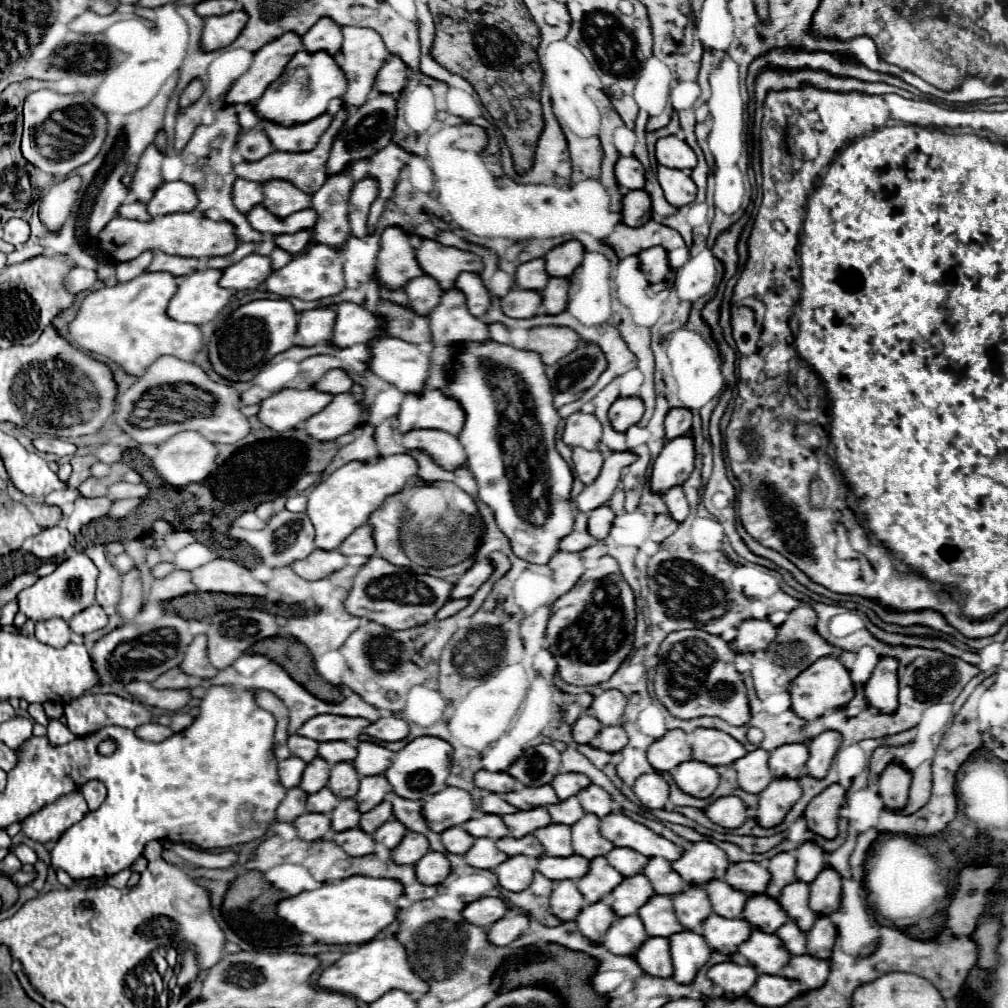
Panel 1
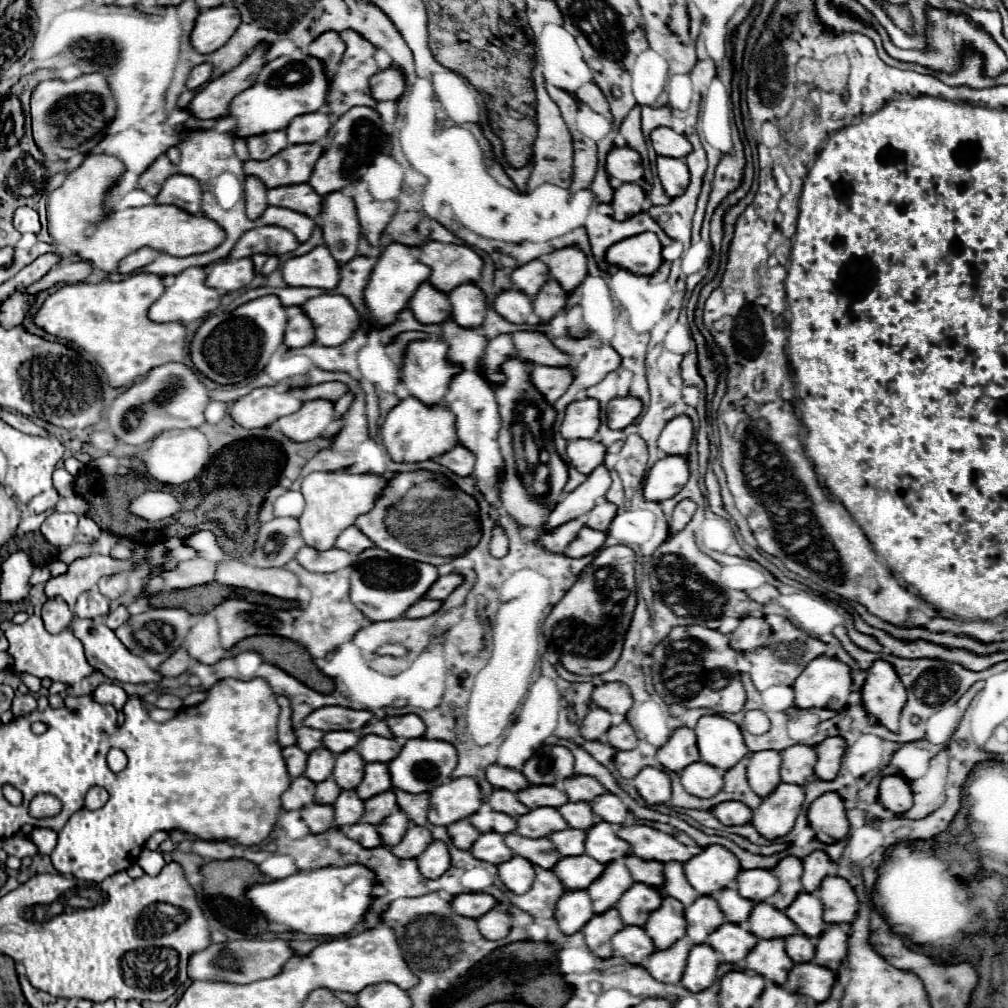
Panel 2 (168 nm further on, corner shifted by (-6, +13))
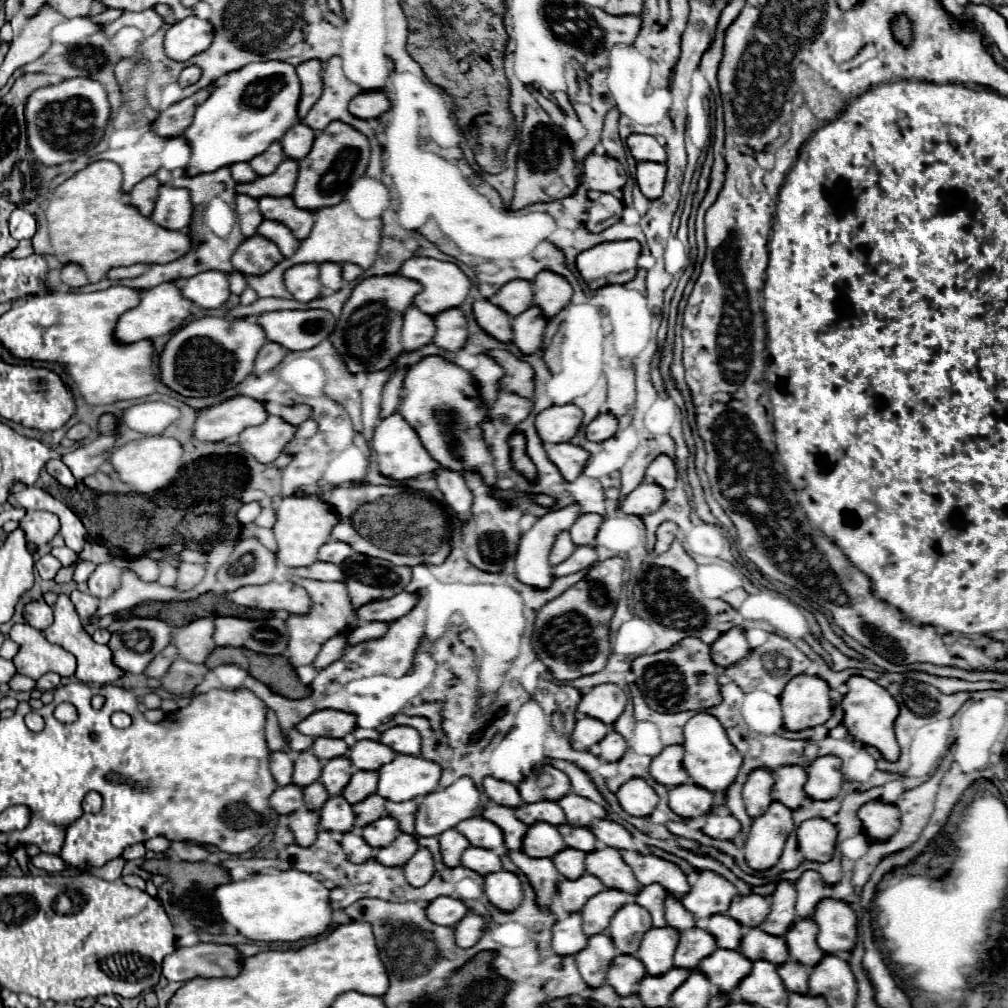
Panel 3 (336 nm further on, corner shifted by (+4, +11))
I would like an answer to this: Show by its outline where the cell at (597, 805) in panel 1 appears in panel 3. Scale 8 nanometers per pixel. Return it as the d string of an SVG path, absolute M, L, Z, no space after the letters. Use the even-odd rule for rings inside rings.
M602 818L602 820L596 820L592 822L590 830L594 832L594 836L606 844L606 846L614 846L614 848L626 848L626 850L634 850L634 844L632 844L632 838L628 834L628 830L620 824L616 824L614 820L610 818Z

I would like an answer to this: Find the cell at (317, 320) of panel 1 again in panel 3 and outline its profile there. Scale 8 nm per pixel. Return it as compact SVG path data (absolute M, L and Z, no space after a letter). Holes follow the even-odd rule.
M266 342L262 346L262 350L258 352L258 358L256 358L256 364L254 364L254 370L256 374L264 374L268 370L272 370L274 366L278 366L282 362L282 358L288 354L288 350L276 342Z

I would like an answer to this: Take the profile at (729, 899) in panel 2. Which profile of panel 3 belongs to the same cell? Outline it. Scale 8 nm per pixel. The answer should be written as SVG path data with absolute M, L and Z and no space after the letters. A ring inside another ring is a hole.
M718 914L716 916L716 932L710 930L714 934L714 938L718 940L718 946L732 946L738 948L740 938L744 934L744 926L740 922L736 922L732 916L728 914Z

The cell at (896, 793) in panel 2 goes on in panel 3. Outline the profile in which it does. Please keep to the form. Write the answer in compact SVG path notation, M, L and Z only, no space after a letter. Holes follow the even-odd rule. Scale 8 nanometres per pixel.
M872 800L858 810L864 832L874 840L888 840L900 828L900 810L894 804Z

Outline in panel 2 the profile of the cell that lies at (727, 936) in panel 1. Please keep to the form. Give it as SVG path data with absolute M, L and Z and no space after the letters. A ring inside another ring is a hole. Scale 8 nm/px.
M728 922L708 938L708 946L718 950L728 964L742 962L748 956L750 948L754 948L754 944L758 944L758 938L754 934L750 934L744 926Z

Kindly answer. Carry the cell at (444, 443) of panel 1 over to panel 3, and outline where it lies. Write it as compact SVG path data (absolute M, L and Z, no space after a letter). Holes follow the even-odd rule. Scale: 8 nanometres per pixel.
M440 468L436 472L436 482L438 488L444 494L446 504L458 514L458 518L462 522L466 522L470 518L470 506L472 506L472 492L468 488L468 484L464 482L462 474L456 470L448 470L448 468Z

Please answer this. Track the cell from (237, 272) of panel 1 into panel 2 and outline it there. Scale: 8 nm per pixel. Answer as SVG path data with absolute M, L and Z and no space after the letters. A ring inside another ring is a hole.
M248 258L224 260L208 266L204 272L206 272L206 286L218 288L224 294L248 286L254 278L254 266Z

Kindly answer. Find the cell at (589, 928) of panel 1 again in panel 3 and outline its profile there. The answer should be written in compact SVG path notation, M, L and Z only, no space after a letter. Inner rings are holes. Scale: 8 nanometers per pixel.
M594 934L588 938L586 948L582 948L576 954L578 970L588 986L600 986L606 982L606 970L610 966L610 960L618 954L614 942L610 936Z

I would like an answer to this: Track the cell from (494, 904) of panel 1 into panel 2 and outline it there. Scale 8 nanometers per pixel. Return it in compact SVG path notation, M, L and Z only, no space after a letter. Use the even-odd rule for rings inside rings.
M470 892L470 894L458 894L452 898L452 908L454 912L458 912L460 916L466 916L466 918L480 918L484 916L488 910L492 910L498 902L490 896L490 894L484 894L484 892Z

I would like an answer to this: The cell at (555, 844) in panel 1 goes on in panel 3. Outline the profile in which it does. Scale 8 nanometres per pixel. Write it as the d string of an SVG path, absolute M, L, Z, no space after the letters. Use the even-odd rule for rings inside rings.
M562 848L560 852L556 852L552 856L552 862L554 866L558 868L558 872L564 876L564 878L578 878L580 874L586 872L584 868L584 852L578 850L578 848Z

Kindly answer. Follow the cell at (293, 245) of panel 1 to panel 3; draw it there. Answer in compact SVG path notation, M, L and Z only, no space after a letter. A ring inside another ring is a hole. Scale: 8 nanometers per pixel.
M254 234L236 248L236 252L232 254L232 266L242 274L252 276L252 274L268 272L282 258L284 258L282 252L272 240Z

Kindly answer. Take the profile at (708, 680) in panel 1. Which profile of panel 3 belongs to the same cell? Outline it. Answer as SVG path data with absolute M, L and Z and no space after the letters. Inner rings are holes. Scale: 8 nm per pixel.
M684 638L672 648L638 656L632 662L632 672L636 674L636 686L640 688L646 704L656 712L684 712L684 710L708 710L722 702L718 672L720 668L710 658L710 644L700 638Z

